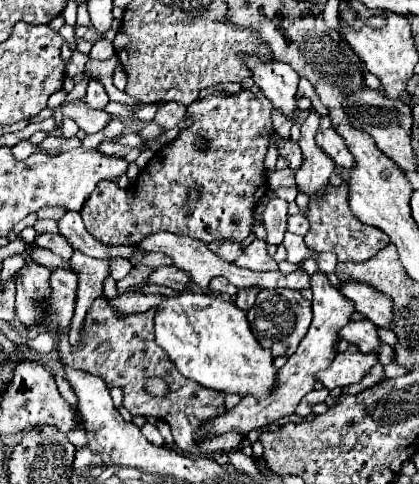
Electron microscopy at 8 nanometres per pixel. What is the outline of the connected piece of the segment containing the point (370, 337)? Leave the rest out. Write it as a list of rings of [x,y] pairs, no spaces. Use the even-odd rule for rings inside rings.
[[[362,319],[362,321],[350,321],[346,327],[342,327],[340,331],[340,339],[350,341],[352,345],[356,345],[362,353],[378,353],[382,341],[376,333],[376,325],[370,323],[370,319]]]

